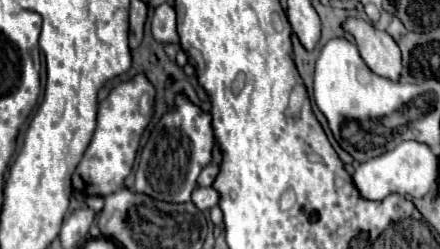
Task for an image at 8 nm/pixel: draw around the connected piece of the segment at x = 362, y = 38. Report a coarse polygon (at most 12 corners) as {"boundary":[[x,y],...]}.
{"boundary":[[357,18],[343,26],[375,74],[401,78],[401,50],[387,32]]}

